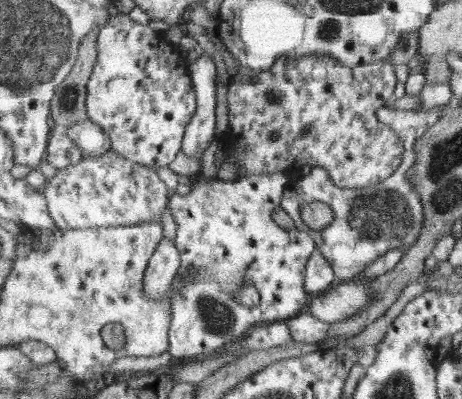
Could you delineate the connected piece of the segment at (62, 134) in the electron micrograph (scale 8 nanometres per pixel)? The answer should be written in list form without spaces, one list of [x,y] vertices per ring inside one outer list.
[[[55,126],[47,146],[47,162],[61,169],[78,164],[83,157],[83,150],[68,136],[67,128]]]

